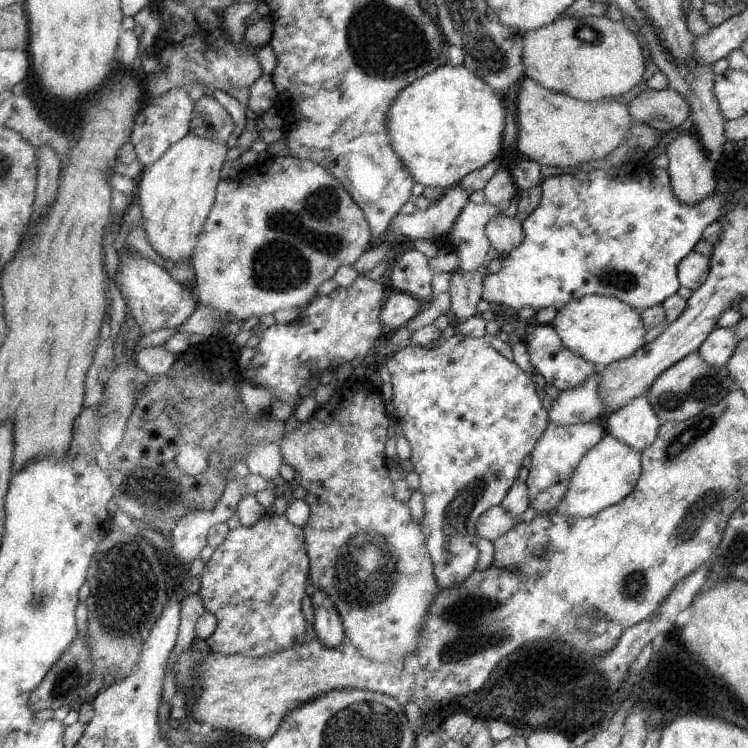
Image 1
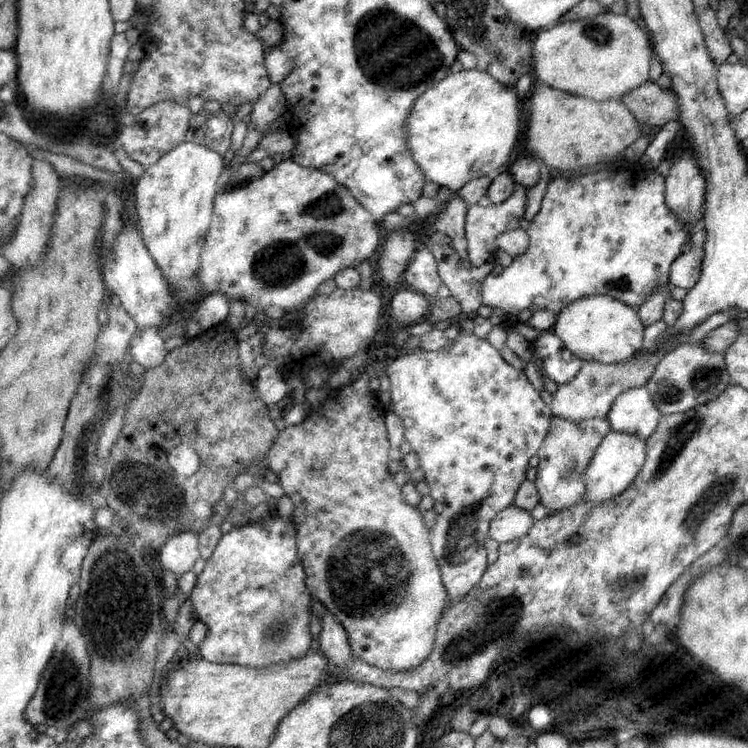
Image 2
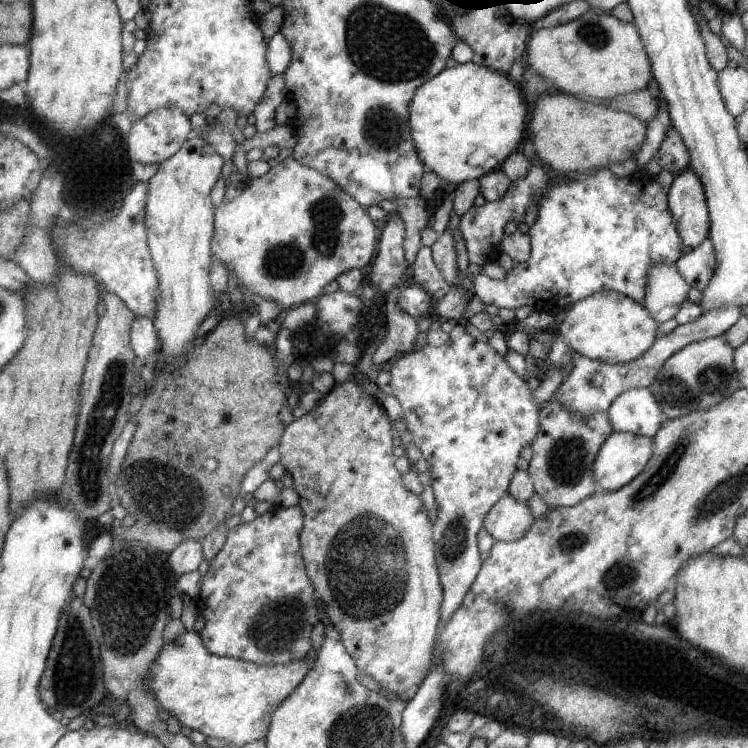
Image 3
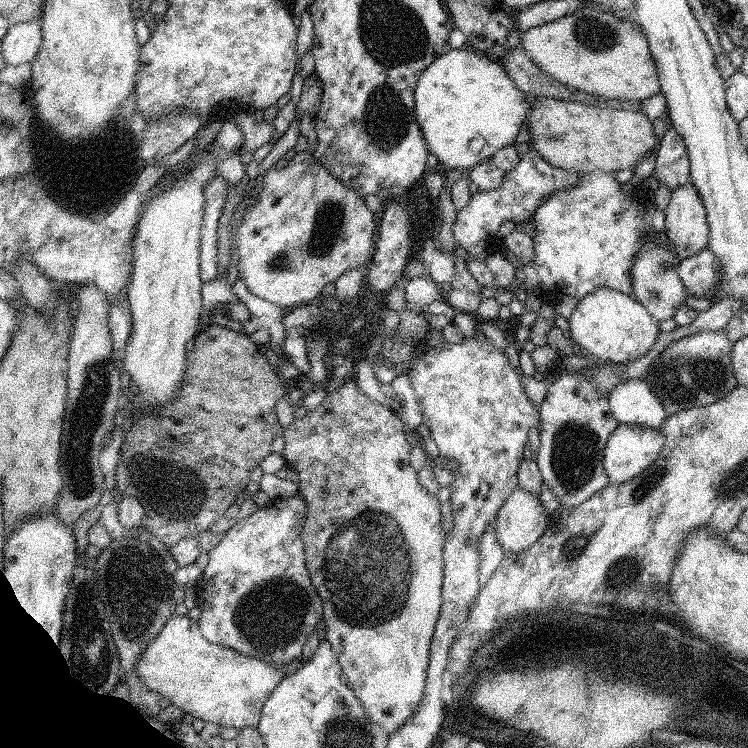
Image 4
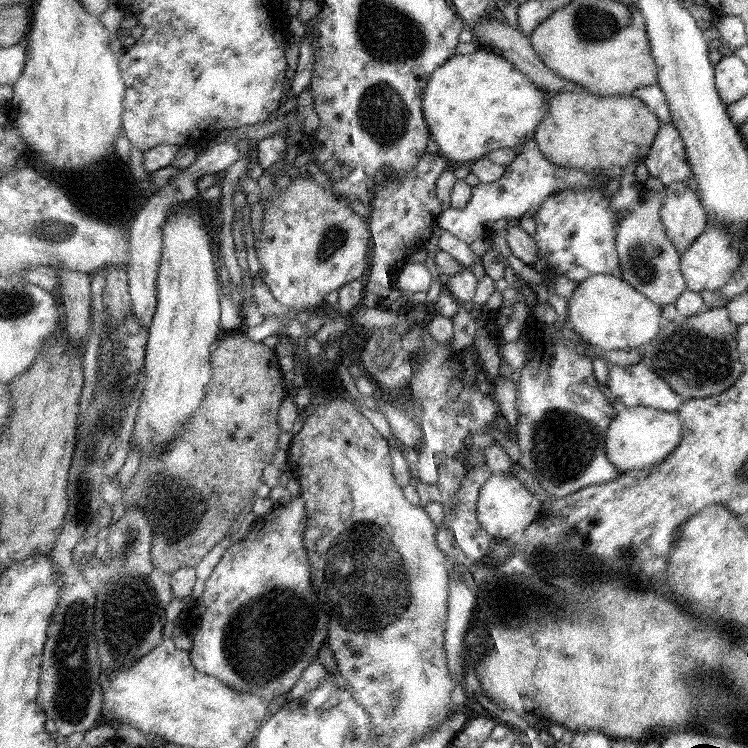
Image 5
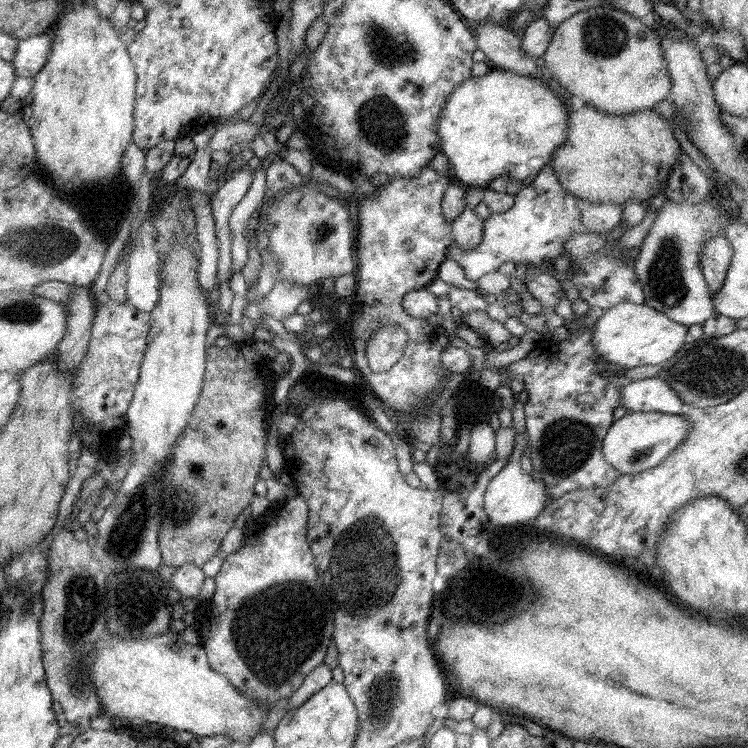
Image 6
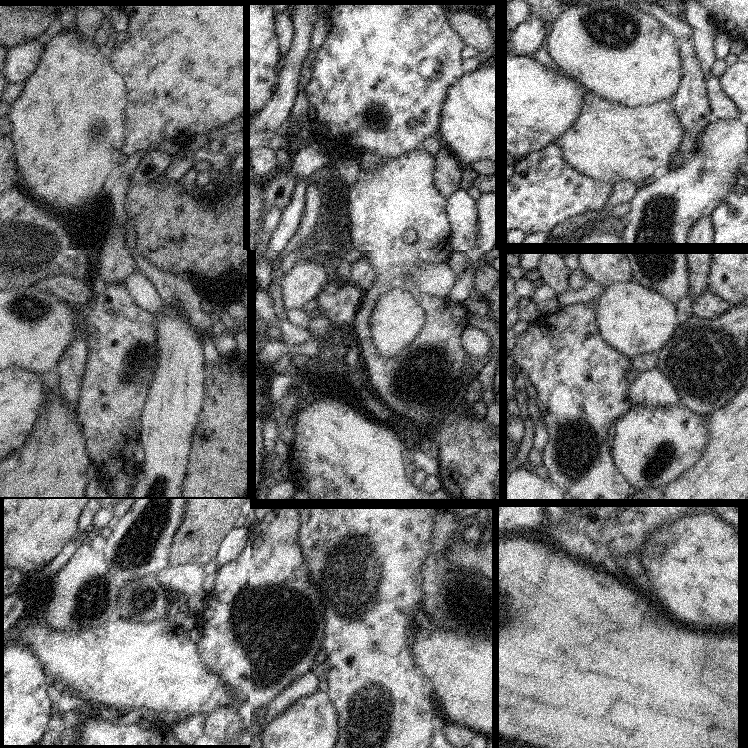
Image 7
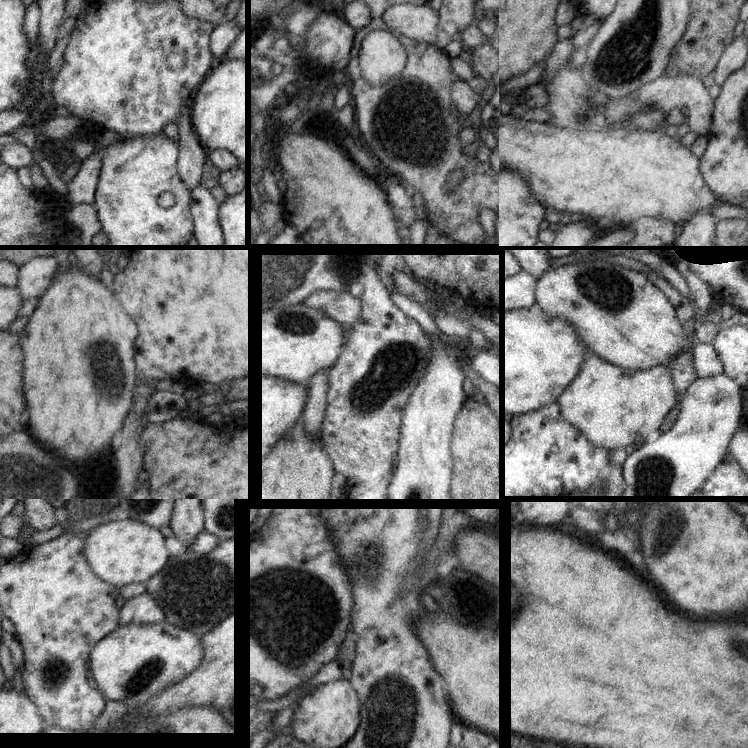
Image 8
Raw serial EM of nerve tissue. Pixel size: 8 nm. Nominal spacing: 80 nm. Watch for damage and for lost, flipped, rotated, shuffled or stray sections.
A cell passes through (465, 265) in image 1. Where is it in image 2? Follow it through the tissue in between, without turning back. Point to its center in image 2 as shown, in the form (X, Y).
(483, 225)

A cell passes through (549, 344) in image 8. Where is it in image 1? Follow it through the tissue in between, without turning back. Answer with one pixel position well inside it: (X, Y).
(449, 123)

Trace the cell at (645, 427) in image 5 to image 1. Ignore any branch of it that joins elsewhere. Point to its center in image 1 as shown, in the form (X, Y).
(610, 471)

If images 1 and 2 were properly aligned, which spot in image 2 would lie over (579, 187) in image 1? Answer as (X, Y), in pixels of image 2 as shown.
(579, 188)

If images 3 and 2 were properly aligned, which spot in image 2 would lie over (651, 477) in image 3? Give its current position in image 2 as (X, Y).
(652, 471)

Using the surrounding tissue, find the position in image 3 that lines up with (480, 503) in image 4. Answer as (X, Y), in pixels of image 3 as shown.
(470, 499)

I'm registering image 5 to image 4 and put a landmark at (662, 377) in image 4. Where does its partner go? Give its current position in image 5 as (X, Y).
(665, 366)

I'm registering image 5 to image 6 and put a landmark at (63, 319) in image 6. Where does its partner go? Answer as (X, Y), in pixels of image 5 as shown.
(65, 312)

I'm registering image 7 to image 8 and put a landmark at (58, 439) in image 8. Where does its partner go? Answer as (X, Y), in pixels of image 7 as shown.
(46, 203)

